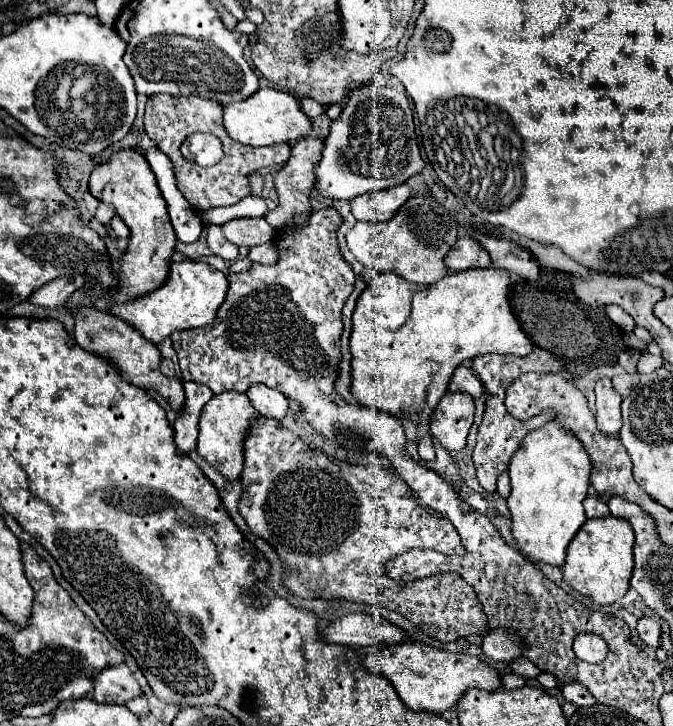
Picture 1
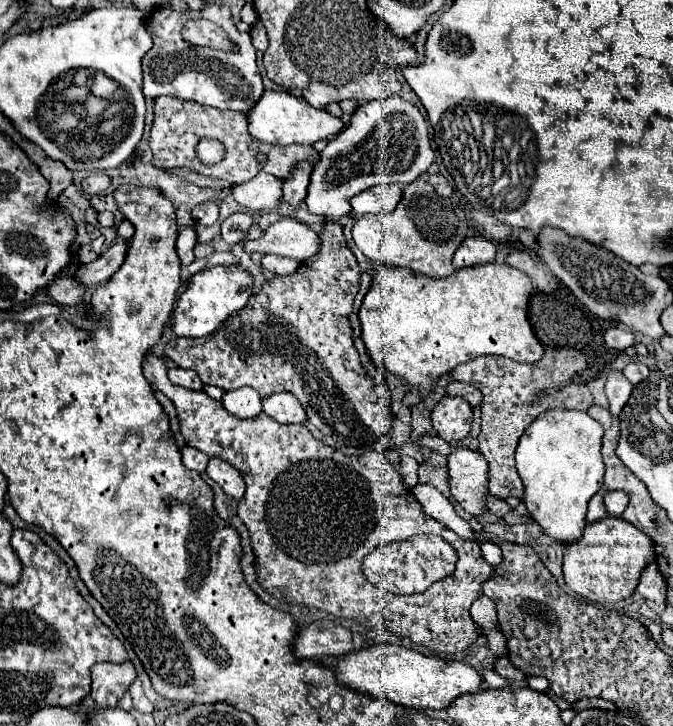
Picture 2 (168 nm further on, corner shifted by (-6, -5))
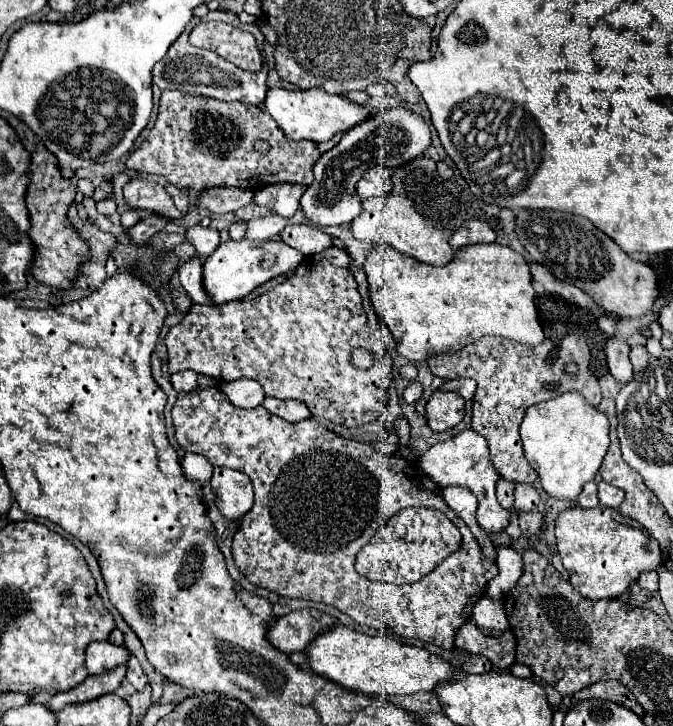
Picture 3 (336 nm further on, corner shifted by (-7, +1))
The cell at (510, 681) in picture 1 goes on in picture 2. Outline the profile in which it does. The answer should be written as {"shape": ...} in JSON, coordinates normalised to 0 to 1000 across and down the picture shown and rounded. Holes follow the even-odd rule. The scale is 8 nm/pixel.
{"shape":[[[718,923],[718,926],[715,926],[715,931],[718,931],[718,942],[721,942],[724,948],[747,948],[747,945],[753,945],[753,942],[756,942],[747,931],[736,928],[733,923]]]}

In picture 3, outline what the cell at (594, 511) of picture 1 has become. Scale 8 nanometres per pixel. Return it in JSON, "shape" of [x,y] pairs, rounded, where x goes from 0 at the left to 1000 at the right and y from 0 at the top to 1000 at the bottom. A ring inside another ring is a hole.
{"shape":[[[874,664],[874,667],[868,669],[868,675],[865,675],[865,680],[859,683],[856,694],[859,694],[862,700],[886,700],[886,697],[892,697],[886,664]]]}

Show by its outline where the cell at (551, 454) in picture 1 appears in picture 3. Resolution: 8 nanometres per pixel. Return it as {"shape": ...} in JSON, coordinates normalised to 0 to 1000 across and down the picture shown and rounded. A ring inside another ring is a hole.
{"shape":[[[844,540],[782,565],[773,584],[779,628],[799,650],[802,669],[817,686],[850,694],[862,683],[868,667],[886,658],[906,612],[903,587],[903,576],[877,559],[859,540]]]}

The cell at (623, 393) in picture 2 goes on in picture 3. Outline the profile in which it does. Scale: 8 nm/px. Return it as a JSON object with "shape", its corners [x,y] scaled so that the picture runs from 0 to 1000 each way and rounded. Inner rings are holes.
{"shape":[[[906,466],[900,474],[903,507],[906,507],[906,515],[921,526],[921,532],[933,529],[942,521],[942,510],[939,510],[933,485],[936,485],[936,477],[918,466]]]}

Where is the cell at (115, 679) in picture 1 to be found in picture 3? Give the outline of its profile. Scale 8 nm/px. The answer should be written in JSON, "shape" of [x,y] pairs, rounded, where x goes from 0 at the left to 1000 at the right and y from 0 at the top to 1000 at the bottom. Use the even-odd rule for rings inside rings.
{"shape":[[[137,884],[128,893],[128,920],[137,931],[155,928],[172,917],[184,917],[193,909],[193,895],[187,890],[172,890],[166,884]]]}

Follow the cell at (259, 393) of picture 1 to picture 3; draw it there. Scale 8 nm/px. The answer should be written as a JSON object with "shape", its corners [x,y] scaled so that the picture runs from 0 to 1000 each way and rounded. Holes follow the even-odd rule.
{"shape":[[[395,548],[392,562],[428,581],[446,581],[461,573],[461,565],[455,562],[452,554],[443,551],[410,551],[410,548]]]}

